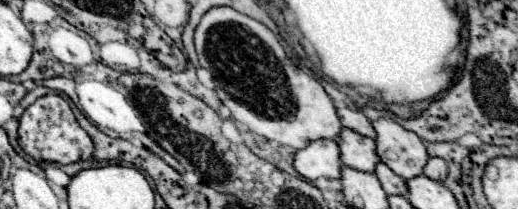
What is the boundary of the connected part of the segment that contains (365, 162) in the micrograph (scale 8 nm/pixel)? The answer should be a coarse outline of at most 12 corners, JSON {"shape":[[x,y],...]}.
{"shape":[[342,128],[344,166],[374,172],[380,158],[372,138]]}

